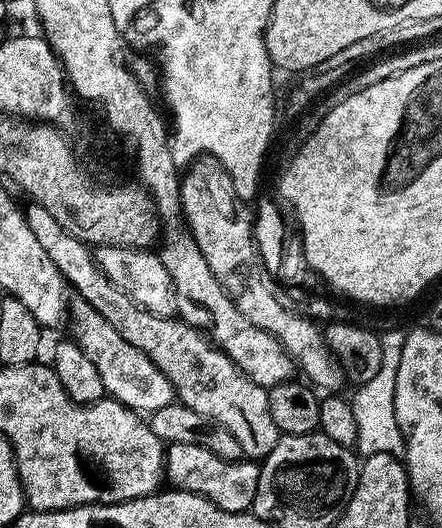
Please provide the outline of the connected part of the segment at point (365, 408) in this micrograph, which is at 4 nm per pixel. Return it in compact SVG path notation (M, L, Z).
M403 329L383 331L380 334L382 368L378 368L374 380L359 383L355 387L356 395L351 395L350 398L357 425L354 446L364 458L378 456L378 452L386 452L398 459L403 459L404 456L404 437L398 428L398 416L394 416L394 384L398 380L398 360L402 356L404 335Z

